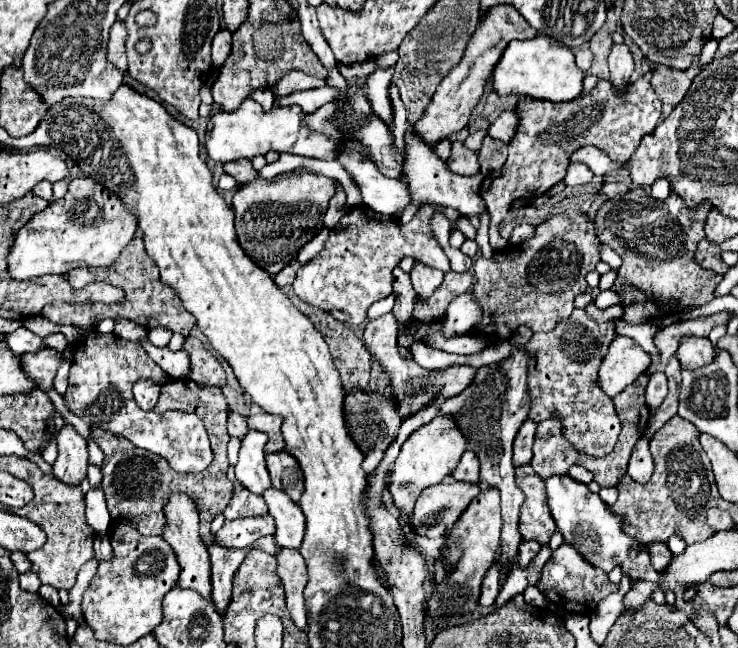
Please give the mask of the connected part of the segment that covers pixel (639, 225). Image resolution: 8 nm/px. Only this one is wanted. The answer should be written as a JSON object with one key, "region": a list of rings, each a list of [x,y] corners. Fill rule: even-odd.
{"region":[[[634,188],[602,204],[596,212],[594,226],[598,240],[622,258],[622,266],[618,268],[618,276],[612,286],[612,292],[622,298],[622,322],[656,322],[658,318],[678,316],[688,308],[702,306],[712,300],[712,292],[716,284],[720,284],[722,274],[702,268],[694,258],[696,246],[704,238],[710,208],[712,204],[708,200],[696,208],[688,208],[676,192],[672,192],[666,200],[656,200],[644,188]]]}

